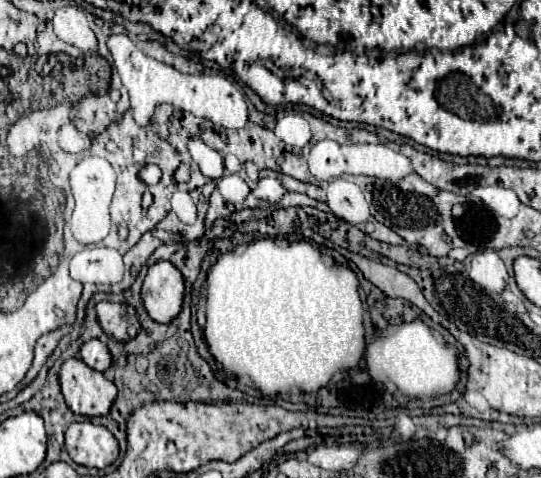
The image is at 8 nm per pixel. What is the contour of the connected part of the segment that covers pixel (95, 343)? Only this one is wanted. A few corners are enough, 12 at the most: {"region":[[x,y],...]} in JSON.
{"region":[[99,340],[81,346],[79,358],[93,370],[105,372],[111,354]]}

